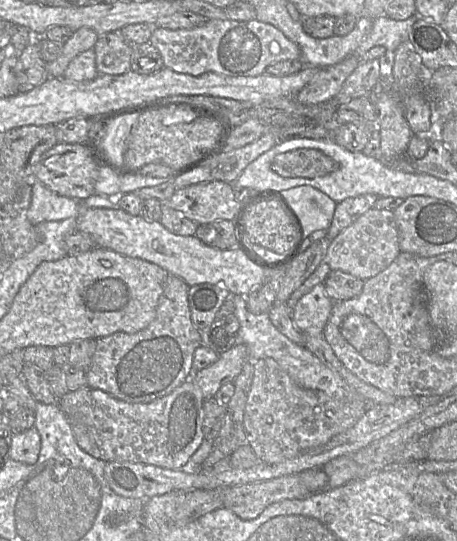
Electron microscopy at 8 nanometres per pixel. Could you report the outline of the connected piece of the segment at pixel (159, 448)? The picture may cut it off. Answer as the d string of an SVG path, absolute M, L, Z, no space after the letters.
M192 375L170 394L150 403L127 403L86 385L69 391L57 404L67 417L79 447L94 458L182 470L204 441L204 400Z

